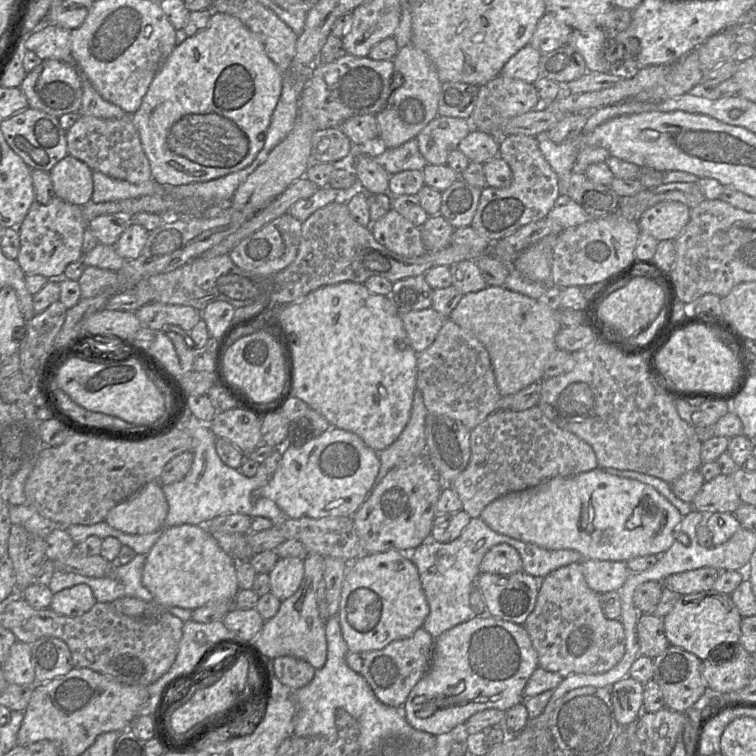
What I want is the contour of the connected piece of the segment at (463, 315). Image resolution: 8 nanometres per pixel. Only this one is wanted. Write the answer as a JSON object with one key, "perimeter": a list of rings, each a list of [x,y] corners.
{"perimeter":[[[487,286],[483,290],[463,295],[449,318],[485,347],[498,391],[501,397],[505,397],[543,378],[545,365],[550,355],[557,350],[555,336],[562,328],[558,311],[504,286]]]}

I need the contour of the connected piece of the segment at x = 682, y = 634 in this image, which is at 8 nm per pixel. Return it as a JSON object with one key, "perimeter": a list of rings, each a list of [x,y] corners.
{"perimeter":[[[711,589],[682,595],[663,617],[663,623],[670,645],[678,646],[703,661],[716,648],[738,643],[742,618],[730,595]]]}

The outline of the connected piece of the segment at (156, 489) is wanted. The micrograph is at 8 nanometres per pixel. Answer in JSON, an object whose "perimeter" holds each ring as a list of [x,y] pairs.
{"perimeter":[[[151,481],[113,507],[105,522],[126,534],[143,535],[157,531],[168,514],[168,503],[162,485]]]}

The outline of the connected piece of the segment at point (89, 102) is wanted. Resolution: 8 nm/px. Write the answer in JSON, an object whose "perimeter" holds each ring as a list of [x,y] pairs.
{"perimeter":[[[81,72],[80,79],[82,83],[82,101],[78,111],[80,116],[87,115],[101,119],[119,119],[129,115],[119,106],[104,100]]]}

